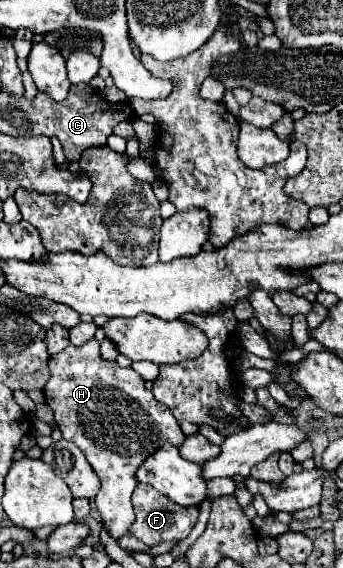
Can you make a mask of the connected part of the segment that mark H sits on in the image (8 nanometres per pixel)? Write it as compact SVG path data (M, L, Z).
M94 338L90 342L86 342L84 346L64 348L64 352L50 358L48 366L50 366L50 380L44 388L46 404L54 410L54 420L58 424L58 428L62 430L64 440L74 442L84 452L86 460L98 474L102 488L96 494L94 502L102 516L104 528L110 532L112 538L118 540L120 536L130 534L130 528L136 518L132 504L130 504L130 496L132 496L134 488L138 486L136 470L148 456L156 454L158 448L162 448L164 444L180 446L186 440L186 436L184 436L182 428L178 426L178 422L174 420L172 412L168 412L168 408L160 406L154 400L152 392L146 390L140 374L136 374L132 368L120 368L116 362L102 360L100 344Z

